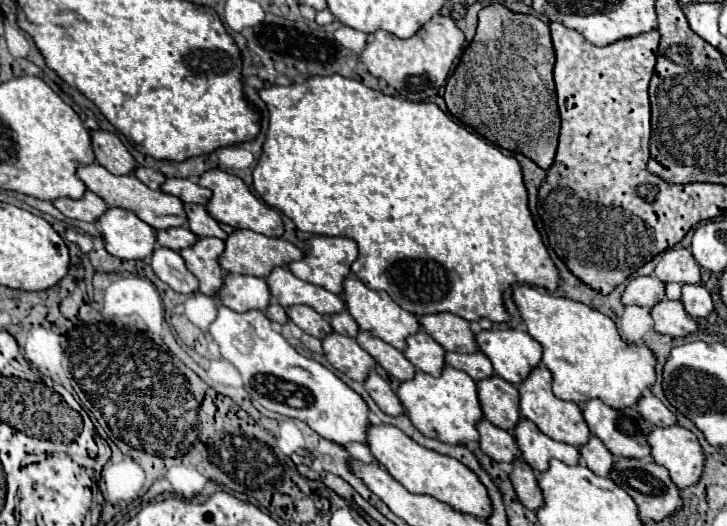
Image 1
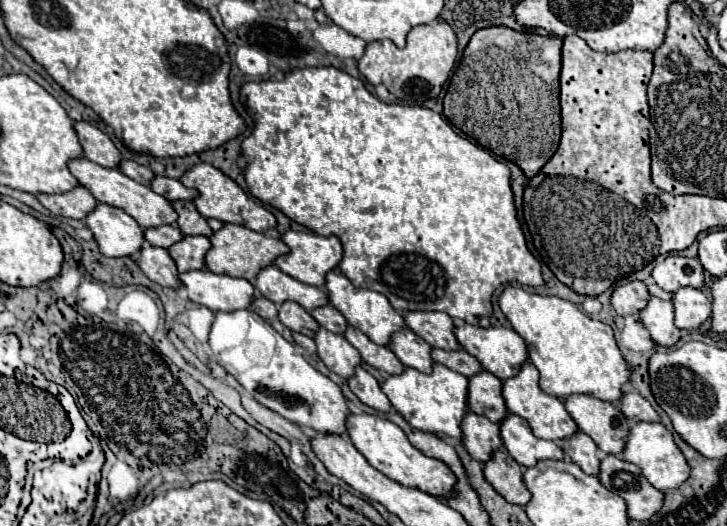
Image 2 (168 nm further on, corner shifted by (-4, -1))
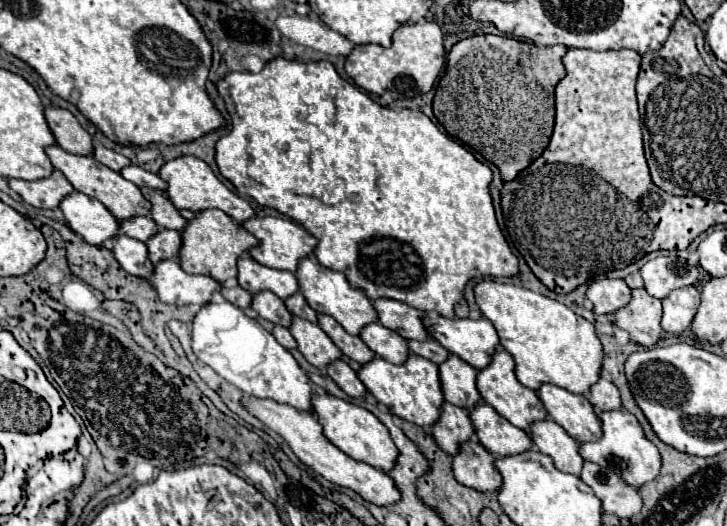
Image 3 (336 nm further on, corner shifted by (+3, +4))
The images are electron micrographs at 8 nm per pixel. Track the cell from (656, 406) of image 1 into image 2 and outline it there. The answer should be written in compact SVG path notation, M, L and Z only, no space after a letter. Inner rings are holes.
M626 391L622 397L622 413L632 421L660 421L658 411L638 393L638 391Z

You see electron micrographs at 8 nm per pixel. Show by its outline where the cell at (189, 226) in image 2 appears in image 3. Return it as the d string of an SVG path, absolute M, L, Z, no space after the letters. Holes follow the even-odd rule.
M143 190L145 198L151 202L151 216L159 228L171 228L171 230L183 230L187 226L187 220L179 216L177 208L169 202L169 198L161 190Z

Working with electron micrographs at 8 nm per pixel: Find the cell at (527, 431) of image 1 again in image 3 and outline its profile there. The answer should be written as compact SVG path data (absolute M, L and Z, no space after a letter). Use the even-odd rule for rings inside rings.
M479 402L479 406L469 412L469 418L479 442L497 458L521 454L533 446L525 430L515 428L485 402Z

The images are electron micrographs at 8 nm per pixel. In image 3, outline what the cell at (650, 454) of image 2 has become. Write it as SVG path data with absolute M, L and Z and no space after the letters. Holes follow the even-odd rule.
M609 410L609 412L601 412L597 414L599 422L601 422L601 438L597 442L583 442L579 444L579 454L583 460L587 462L595 462L603 468L611 468L615 472L621 474L623 482L639 488L647 482L651 482L661 468L661 456L657 452L657 448L645 438L643 428L639 426L637 418L633 414L629 414L627 410Z

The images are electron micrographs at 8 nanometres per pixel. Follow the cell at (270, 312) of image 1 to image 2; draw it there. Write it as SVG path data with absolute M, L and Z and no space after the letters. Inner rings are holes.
M258 293L256 299L252 301L252 309L254 309L262 319L268 319L268 321L278 315L278 305L272 303L272 301L268 301L268 299L262 297L260 293Z

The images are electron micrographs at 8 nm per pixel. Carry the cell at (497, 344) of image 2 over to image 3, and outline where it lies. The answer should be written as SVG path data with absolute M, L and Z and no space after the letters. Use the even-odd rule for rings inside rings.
M427 312L423 316L423 324L425 324L427 332L431 334L431 338L435 338L443 348L447 348L451 354L459 356L461 360L465 360L467 364L471 364L477 370L485 368L491 362L491 356L493 356L495 348L499 346L499 336L487 318L479 318L479 320L453 318L451 320L451 318L443 318L437 312Z

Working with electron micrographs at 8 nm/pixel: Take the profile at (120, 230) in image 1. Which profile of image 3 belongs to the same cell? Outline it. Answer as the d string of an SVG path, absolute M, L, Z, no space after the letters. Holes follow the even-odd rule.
M71 192L59 204L65 224L93 246L101 246L119 232L117 218L95 198L81 192Z

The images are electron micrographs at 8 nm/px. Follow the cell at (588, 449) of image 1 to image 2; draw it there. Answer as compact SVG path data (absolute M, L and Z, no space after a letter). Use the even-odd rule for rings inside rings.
M576 433L570 439L564 439L560 443L566 457L570 457L572 463L580 465L580 469L588 475L598 475L600 459L598 459L598 447L586 433Z

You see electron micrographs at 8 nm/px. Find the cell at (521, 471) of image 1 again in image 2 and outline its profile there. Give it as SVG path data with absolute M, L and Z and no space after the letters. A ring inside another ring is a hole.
M494 451L492 459L486 463L484 475L492 483L492 487L514 505L528 505L530 491L526 489L526 483L522 481L522 467L504 451Z

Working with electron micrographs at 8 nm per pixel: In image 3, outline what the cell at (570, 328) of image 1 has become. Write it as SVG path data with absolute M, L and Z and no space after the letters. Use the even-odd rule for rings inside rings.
M493 280L475 284L473 294L483 318L495 326L499 344L511 354L515 362L515 378L523 386L537 390L547 382L573 394L585 394L589 386L599 380L603 348L595 334L595 326L565 304L521 286Z

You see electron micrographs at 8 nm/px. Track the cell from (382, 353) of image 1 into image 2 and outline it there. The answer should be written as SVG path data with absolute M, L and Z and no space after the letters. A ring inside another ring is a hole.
M348 327L346 333L344 333L344 337L360 351L362 359L368 365L372 365L372 367L376 367L376 369L380 369L380 371L384 371L388 375L398 375L398 373L404 371L404 365L398 361L398 357L394 355L392 349L376 345L362 331L358 331L354 327Z

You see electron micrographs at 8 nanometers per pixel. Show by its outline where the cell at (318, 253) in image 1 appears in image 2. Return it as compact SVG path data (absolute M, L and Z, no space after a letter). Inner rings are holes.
M288 231L282 235L282 241L290 247L290 253L284 257L278 257L274 261L274 265L278 269L282 269L284 273L288 273L290 277L306 283L306 285L314 285L314 287L324 287L326 283L326 273L330 273L332 269L338 267L338 263L344 257L344 249L338 237L330 235L330 237L322 237L316 233L304 233L304 231Z

